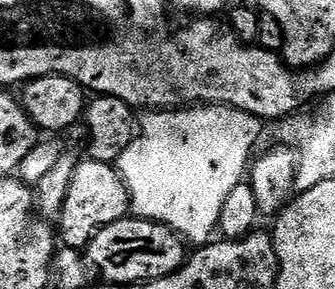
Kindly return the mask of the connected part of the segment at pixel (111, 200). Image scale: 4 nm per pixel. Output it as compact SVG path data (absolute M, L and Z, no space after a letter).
M83 159L77 164L75 179L71 179L67 199L59 214L60 244L67 249L84 250L98 231L119 219L130 216L130 213L129 188L125 186L125 181L116 168L108 161Z

